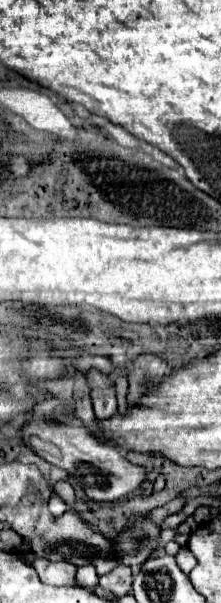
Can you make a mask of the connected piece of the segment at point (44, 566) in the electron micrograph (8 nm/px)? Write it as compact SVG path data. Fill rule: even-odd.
M35 556L33 568L37 570L39 578L41 578L45 584L53 584L53 586L73 584L73 586L75 586L75 570L77 570L77 568L75 568L71 562L65 562L65 560L51 562L51 560L47 560L47 558Z

